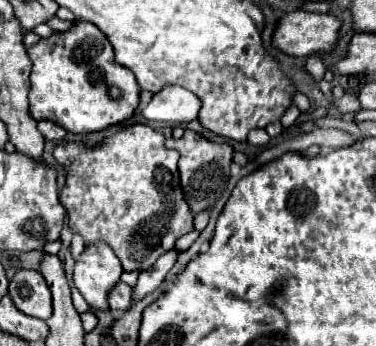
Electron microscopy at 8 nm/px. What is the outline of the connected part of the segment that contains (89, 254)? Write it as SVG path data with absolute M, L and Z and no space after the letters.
M105 242L85 244L85 250L75 260L73 284L89 306L109 310L107 294L119 282L121 274L121 262Z

